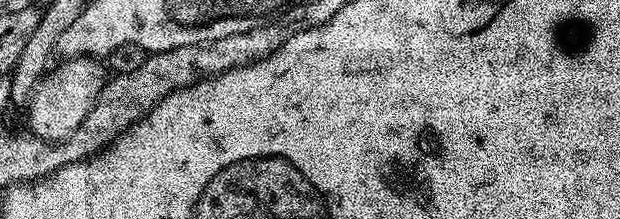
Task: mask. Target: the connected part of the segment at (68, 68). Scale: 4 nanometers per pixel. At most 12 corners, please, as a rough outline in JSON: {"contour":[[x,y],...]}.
{"contour":[[60,62],[31,95],[30,130],[62,143],[89,117],[109,71]]}

